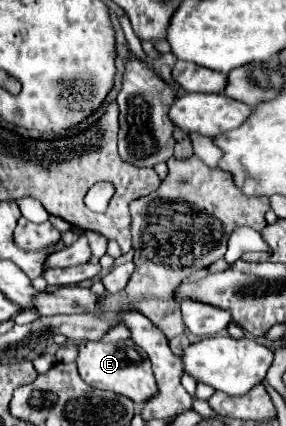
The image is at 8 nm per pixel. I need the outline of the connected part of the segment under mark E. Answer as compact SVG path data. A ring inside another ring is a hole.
M132 339L122 341L122 343L104 343L104 341L94 341L94 343L80 343L78 345L78 359L76 359L80 377L90 385L90 387L100 387L106 391L114 391L118 395L130 397L134 403L142 403L156 391L156 381L148 363L148 355L134 345Z

